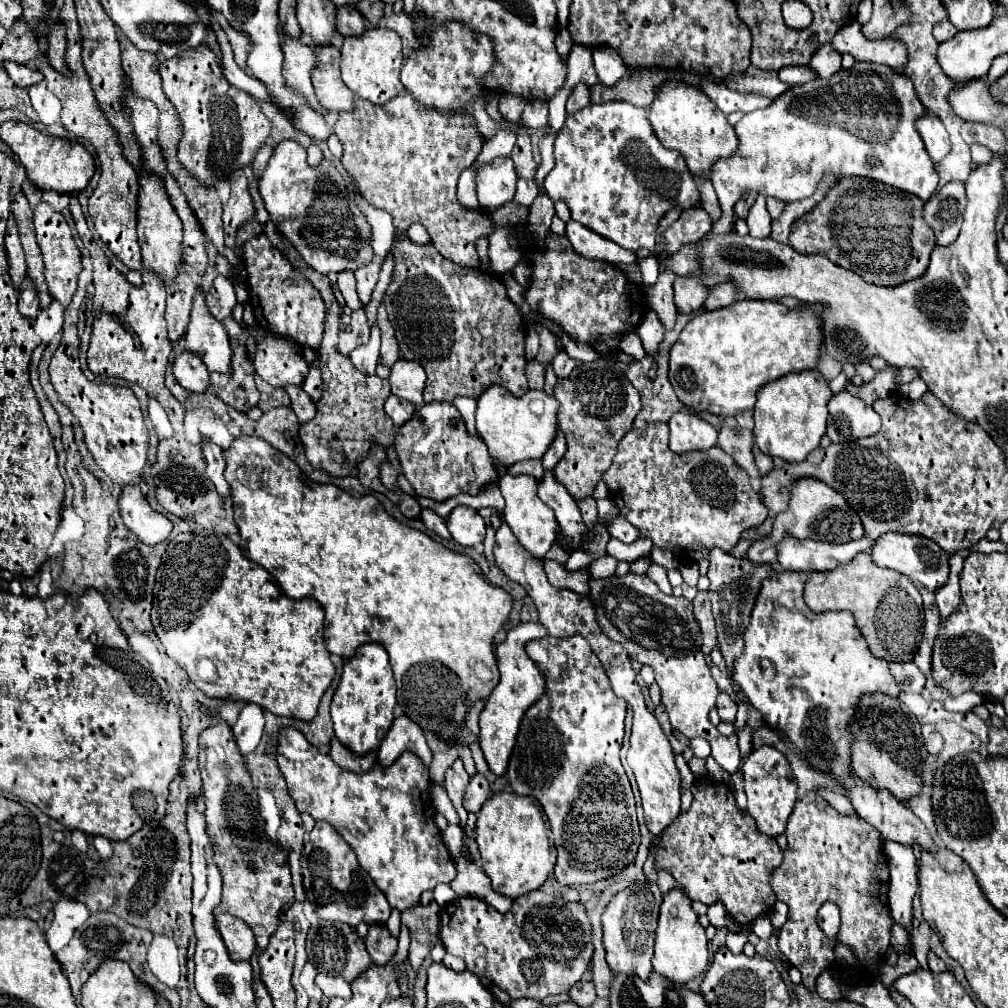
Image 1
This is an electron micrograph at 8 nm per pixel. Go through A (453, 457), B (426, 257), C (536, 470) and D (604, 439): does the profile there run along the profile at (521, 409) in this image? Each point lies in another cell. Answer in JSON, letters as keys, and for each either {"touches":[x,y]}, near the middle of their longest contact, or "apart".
{"A":{"touches":[487,450]},"B":{"touches":[503,387]},"C":{"touches":[523,461]},"D":{"touches":[557,411]}}

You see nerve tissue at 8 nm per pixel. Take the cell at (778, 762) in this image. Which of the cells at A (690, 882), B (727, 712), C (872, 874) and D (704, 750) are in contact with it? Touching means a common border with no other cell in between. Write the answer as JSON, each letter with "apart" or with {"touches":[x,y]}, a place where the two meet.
{"A":{"touches":[757,827]},"B":"apart","C":{"touches":[790,815]},"D":"apart"}

